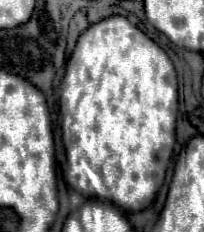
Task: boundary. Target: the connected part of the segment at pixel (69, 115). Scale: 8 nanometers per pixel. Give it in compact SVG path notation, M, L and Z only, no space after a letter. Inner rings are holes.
M108 16L80 34L60 84L66 182L85 197L138 212L152 204L174 150L178 78L168 54L124 16Z

